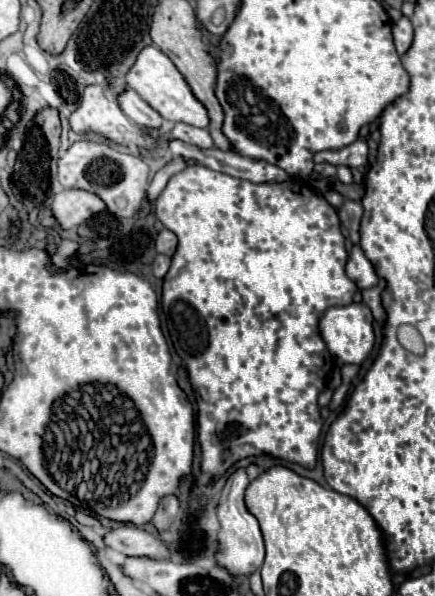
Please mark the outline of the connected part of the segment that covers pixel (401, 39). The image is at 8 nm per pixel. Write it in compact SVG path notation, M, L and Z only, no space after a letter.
M402 16L398 22L394 22L394 26L392 26L392 34L394 34L396 50L398 50L398 54L402 56L402 54L410 48L410 44L412 44L412 36L414 36L410 20L408 20L406 16Z

